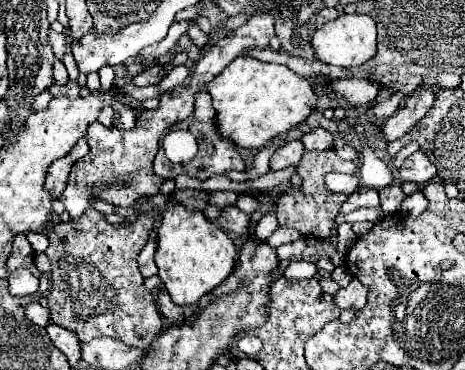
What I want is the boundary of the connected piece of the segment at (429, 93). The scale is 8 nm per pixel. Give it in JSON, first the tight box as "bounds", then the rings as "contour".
{"bounds":[382,87,434,143],"contour":[[[422,87],[414,91],[414,95],[406,97],[402,107],[392,117],[388,117],[382,127],[386,143],[396,141],[406,133],[410,133],[414,125],[428,113],[432,103],[434,103],[434,91],[430,87]]]}

